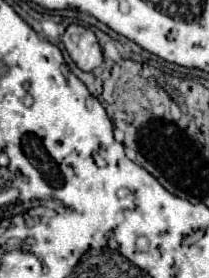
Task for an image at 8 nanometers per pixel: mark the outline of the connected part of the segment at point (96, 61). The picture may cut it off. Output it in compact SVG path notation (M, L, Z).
M69 25L61 35L61 41L81 71L93 71L103 63L103 53L97 43L97 37L91 29L83 25Z

